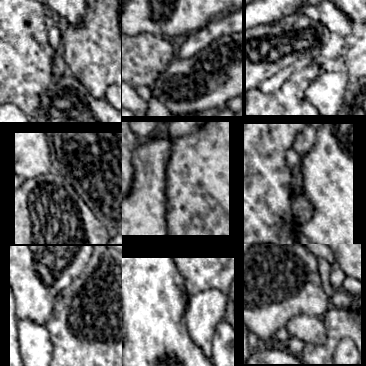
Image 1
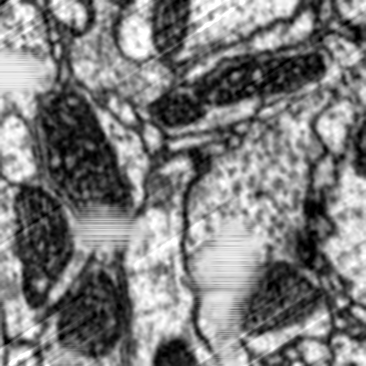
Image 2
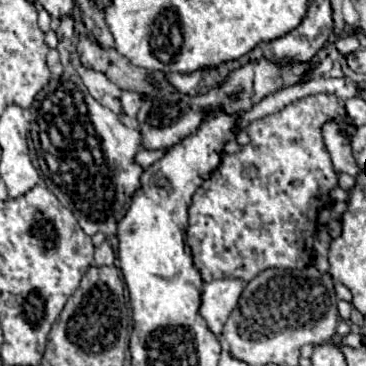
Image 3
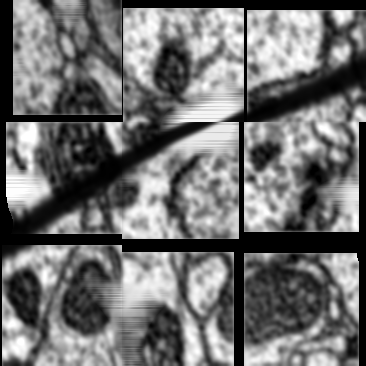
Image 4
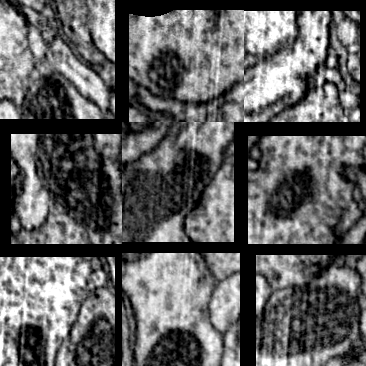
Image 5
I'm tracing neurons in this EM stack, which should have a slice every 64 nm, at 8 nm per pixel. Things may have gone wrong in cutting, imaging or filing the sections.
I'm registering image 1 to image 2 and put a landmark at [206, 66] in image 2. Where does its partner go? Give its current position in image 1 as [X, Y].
[200, 43]

